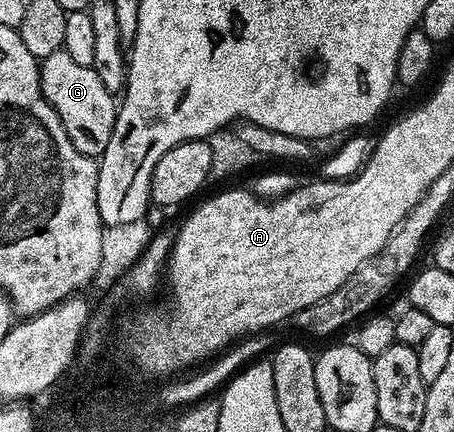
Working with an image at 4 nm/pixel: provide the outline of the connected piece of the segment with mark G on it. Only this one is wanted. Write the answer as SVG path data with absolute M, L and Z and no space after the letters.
M60 49L42 59L39 68L39 92L42 101L48 102L57 112L63 125L63 134L77 148L77 152L88 156L99 156L109 144L109 136L115 130L117 98L101 84L101 76L94 66L77 64L69 52Z

